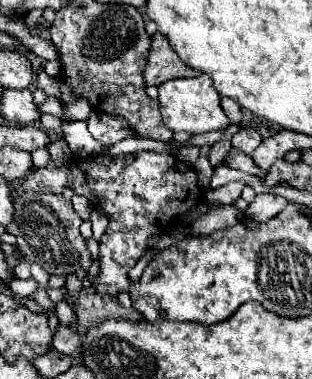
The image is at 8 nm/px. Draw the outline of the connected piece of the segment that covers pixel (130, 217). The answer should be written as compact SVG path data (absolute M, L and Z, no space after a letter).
M136 152L134 164L116 164L112 156L78 158L70 164L58 168L54 164L46 168L36 168L34 174L18 186L16 194L24 190L48 190L52 194L62 194L66 186L72 186L76 194L86 196L92 206L100 208L108 218L108 230L100 238L100 280L96 282L98 294L120 294L128 292L130 280L128 270L138 262L138 258L148 250L150 238L162 234L170 222L190 208L204 202L204 190L198 186L198 172L170 154L158 152Z

